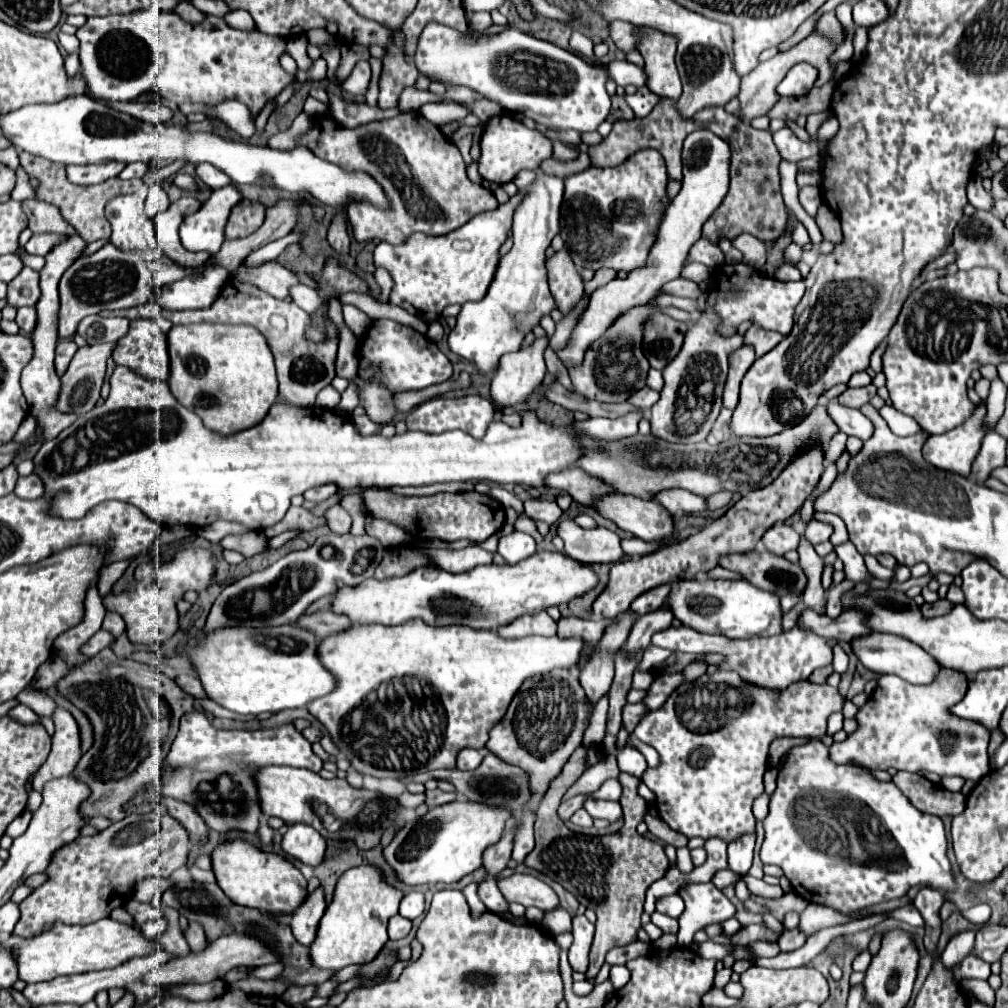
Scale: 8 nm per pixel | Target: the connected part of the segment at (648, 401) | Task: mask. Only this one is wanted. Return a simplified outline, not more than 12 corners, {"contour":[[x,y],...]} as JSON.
{"contour":[[649,386],[637,390],[629,398],[633,406],[647,412],[657,400],[659,392]]}

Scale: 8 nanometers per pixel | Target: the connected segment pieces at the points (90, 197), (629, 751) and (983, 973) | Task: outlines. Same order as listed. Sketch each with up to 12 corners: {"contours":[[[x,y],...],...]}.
{"contours":[[[29,154],[37,198],[59,206],[85,242],[109,240],[107,202],[143,180],[95,186],[67,180],[63,164]],[[631,746],[609,754],[617,756],[621,772],[641,778],[647,770],[643,754]],[[979,958],[963,962],[963,974],[953,972],[957,978],[983,978],[991,970],[987,962]]]}

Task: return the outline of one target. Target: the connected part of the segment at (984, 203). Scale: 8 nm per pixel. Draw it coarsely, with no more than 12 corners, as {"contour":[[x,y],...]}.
{"contour":[[981,176],[969,180],[969,204],[993,208],[993,198],[981,184]]}

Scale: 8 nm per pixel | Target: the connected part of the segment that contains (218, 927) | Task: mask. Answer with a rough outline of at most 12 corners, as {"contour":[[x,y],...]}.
{"contour":[[175,884],[161,900],[207,942],[231,932],[263,942],[289,986],[335,974],[311,970],[289,924],[233,904],[217,884]]}

